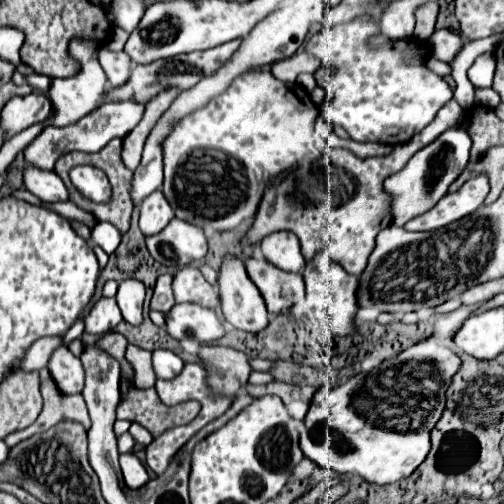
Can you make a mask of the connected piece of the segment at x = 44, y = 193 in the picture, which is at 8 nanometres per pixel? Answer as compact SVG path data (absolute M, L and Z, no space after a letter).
M26 164L24 184L26 184L26 190L30 190L34 196L38 196L44 202L70 200L66 186L56 172L44 172L44 170L38 170L38 168L32 168L30 164Z

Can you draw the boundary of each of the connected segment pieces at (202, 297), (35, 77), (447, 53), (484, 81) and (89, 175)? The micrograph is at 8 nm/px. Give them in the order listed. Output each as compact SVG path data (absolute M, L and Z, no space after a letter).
M188 266L176 272L174 276L174 296L178 302L194 302L206 308L218 306L216 288L206 282L200 268Z
M32 74L26 78L26 82L34 88L34 90L46 90L52 84L52 78L48 76L40 76L40 74Z
M436 30L434 36L430 38L430 44L432 44L434 58L438 58L442 62L450 62L456 56L456 52L460 50L462 40L452 30Z
M486 52L482 54L468 70L468 78L476 88L490 88L492 86L492 76L494 76L496 62L492 60L492 54Z
M76 166L70 170L72 184L80 190L82 196L92 202L108 202L110 200L110 182L106 174L96 166Z

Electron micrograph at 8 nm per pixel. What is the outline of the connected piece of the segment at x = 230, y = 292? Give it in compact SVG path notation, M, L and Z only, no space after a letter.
M228 256L222 264L220 304L224 318L238 330L260 332L268 326L268 310L260 290L248 278L244 262Z

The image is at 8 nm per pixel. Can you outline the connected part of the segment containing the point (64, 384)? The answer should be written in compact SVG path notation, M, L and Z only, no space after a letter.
M64 346L56 348L50 362L48 370L64 394L82 394L84 390L84 368L82 362Z

